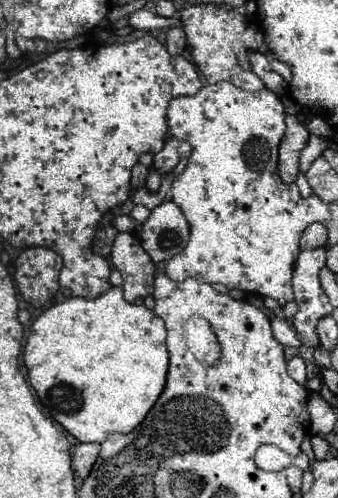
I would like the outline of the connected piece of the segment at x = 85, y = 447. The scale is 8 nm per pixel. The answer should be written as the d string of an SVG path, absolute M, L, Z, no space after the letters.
M78 443L74 447L74 459L72 461L74 461L74 469L80 477L88 475L98 453L100 453L100 443Z

